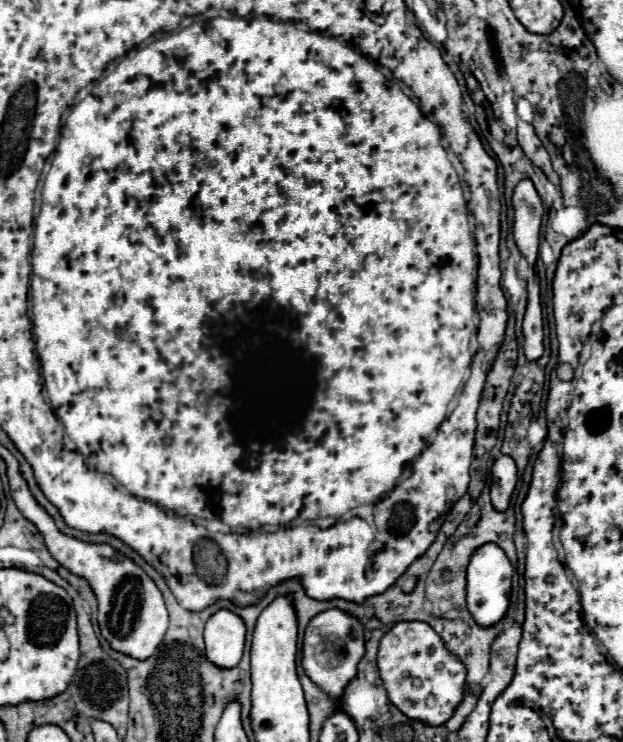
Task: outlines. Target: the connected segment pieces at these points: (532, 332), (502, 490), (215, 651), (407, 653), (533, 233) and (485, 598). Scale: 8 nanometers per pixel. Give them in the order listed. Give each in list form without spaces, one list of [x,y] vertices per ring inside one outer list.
[[[528,287],[528,307],[526,307],[522,331],[524,331],[524,355],[528,361],[536,361],[544,353],[540,287]]]
[[[502,455],[492,465],[492,485],[490,485],[490,499],[498,511],[504,511],[508,507],[514,487],[516,487],[514,459],[508,455]]]
[[[218,609],[204,629],[206,655],[218,667],[234,667],[242,659],[246,625],[230,609]]]
[[[400,621],[382,637],[378,671],[390,701],[406,717],[426,725],[446,723],[464,695],[466,667],[444,649],[436,631],[422,621]]]
[[[522,179],[512,195],[514,205],[513,236],[520,253],[535,265],[540,245],[542,201],[530,179]]]
[[[484,543],[478,547],[468,563],[466,569],[466,591],[468,591],[468,611],[472,613],[474,621],[480,625],[494,625],[500,621],[508,609],[508,595],[512,587],[512,565],[504,551],[496,543]]]

